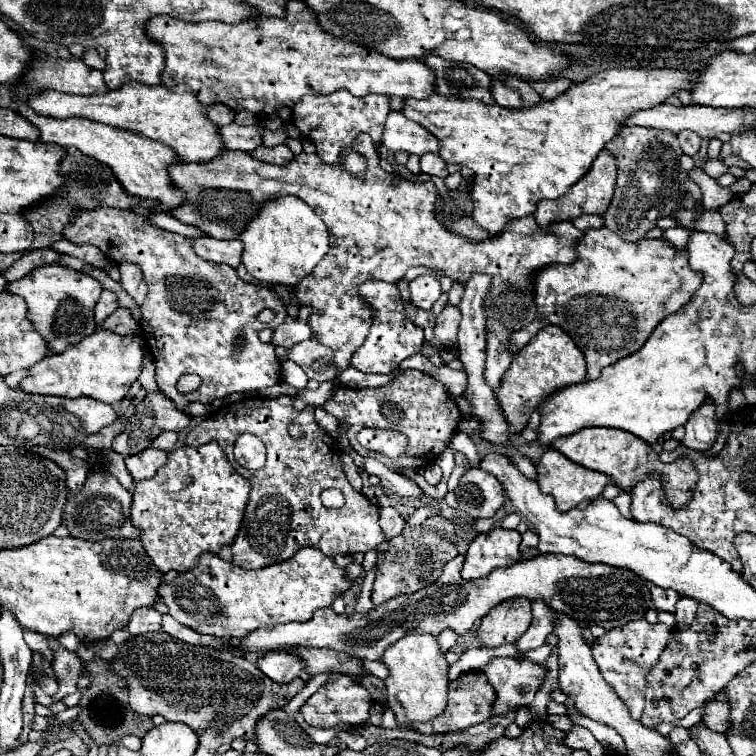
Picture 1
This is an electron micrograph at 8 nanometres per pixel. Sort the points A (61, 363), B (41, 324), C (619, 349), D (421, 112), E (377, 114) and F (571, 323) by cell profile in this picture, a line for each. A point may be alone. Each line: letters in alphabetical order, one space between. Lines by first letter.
A
B
C F
D
E

